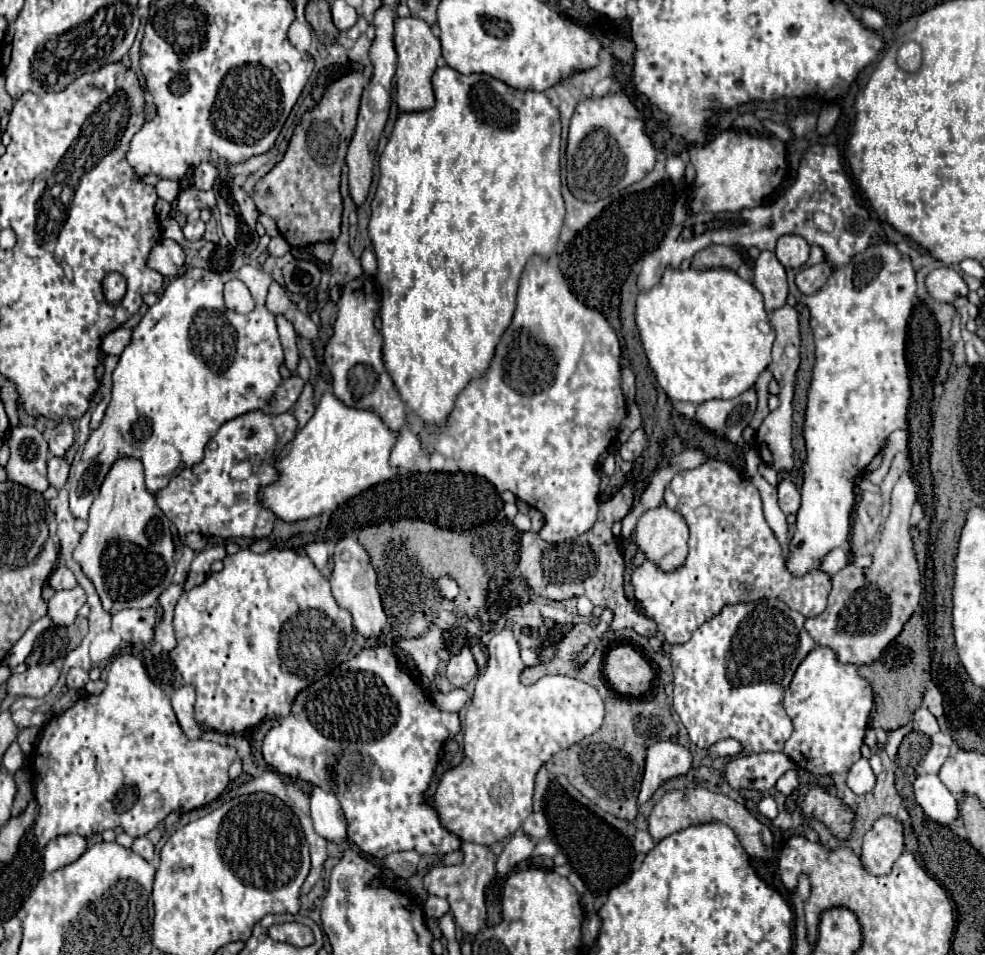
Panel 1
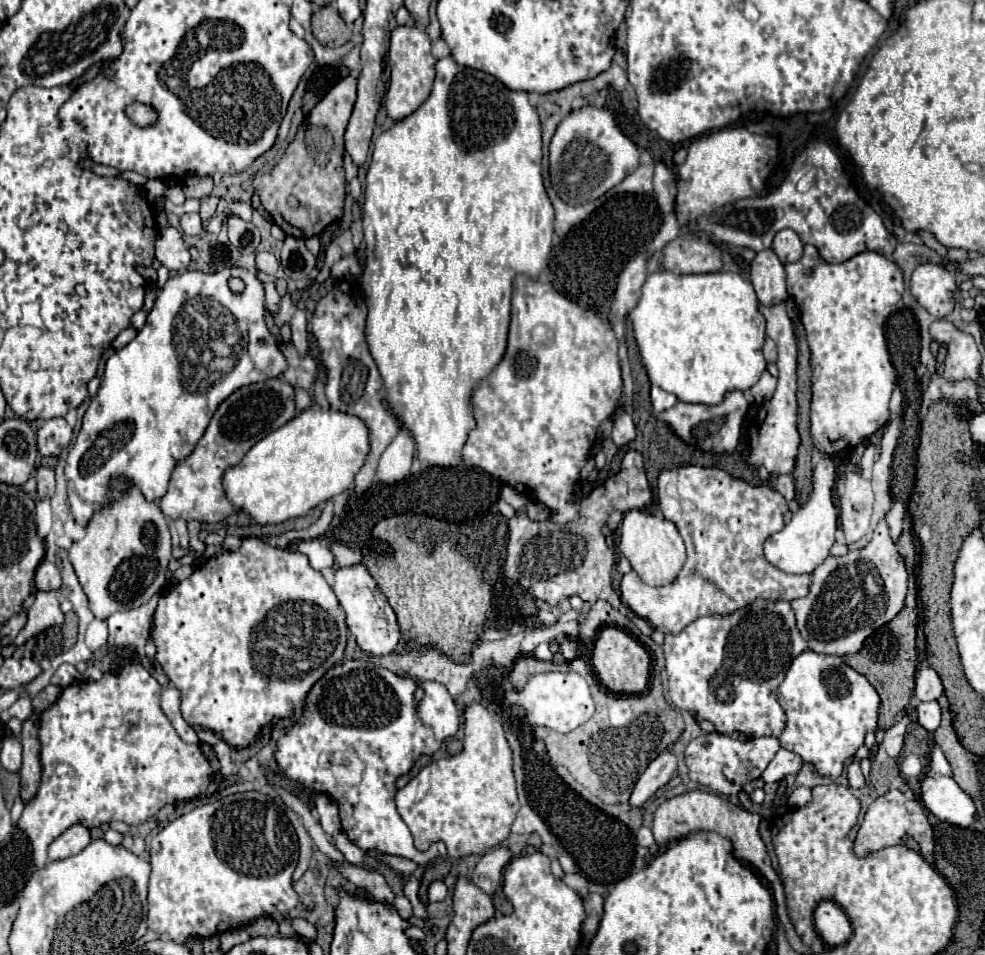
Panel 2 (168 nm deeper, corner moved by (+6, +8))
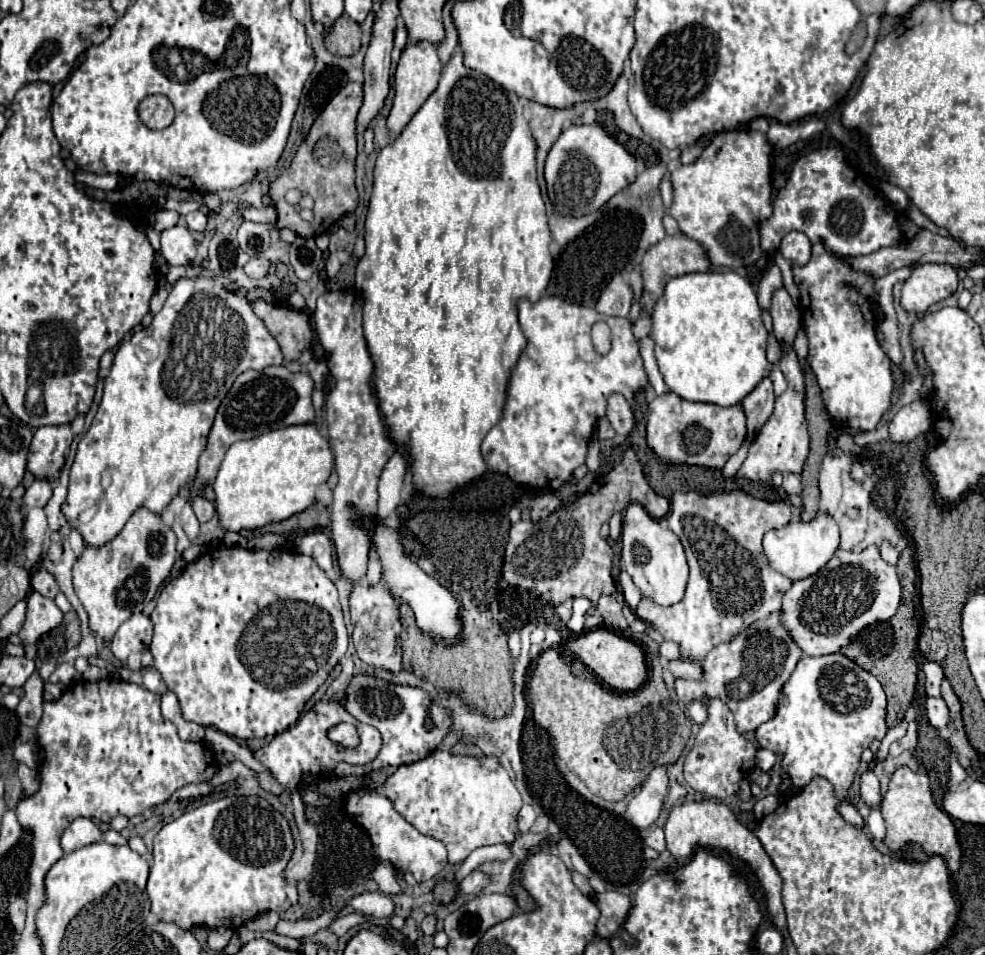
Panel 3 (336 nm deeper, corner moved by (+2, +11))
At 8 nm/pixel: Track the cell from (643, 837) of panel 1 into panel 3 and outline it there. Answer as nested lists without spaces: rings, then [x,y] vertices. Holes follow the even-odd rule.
[[[652,828],[650,836],[646,838],[646,844],[650,848],[654,848],[656,852],[664,852],[666,850],[666,840],[664,840],[664,830],[662,828]]]

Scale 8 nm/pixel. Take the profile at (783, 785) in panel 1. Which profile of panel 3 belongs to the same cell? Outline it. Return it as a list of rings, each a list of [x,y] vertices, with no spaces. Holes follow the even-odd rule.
[[[758,748],[758,752],[756,752],[756,766],[760,770],[764,770],[764,772],[770,770],[774,766],[774,762],[776,762],[776,754],[774,752],[770,752],[766,748]]]

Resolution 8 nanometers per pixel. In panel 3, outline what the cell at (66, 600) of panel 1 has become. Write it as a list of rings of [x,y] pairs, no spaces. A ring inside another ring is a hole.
[[[32,592],[26,598],[26,620],[18,636],[22,644],[34,644],[42,634],[54,630],[62,622],[62,612],[54,600],[44,598],[38,592]]]

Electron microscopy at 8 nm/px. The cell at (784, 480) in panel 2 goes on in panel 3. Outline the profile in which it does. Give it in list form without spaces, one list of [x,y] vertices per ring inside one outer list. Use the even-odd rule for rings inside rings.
[[[784,474],[784,484],[782,484],[782,488],[786,490],[788,496],[800,494],[800,490],[802,490],[802,486],[800,486],[800,476],[798,476],[798,474]]]

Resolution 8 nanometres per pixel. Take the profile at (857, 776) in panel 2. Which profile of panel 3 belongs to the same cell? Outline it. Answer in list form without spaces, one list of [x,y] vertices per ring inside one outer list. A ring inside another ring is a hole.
[[[870,770],[860,776],[860,798],[870,808],[880,808],[880,804],[882,804],[880,782],[874,776],[874,772],[870,772]]]

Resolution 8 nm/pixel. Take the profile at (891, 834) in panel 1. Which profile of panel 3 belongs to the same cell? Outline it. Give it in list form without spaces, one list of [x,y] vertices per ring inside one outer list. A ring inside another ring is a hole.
[[[900,766],[888,784],[888,792],[884,794],[882,816],[886,820],[884,844],[892,852],[898,852],[906,844],[920,844],[928,856],[934,856],[934,854],[942,856],[952,874],[960,870],[962,850],[958,844],[956,826],[952,818],[942,808],[936,806],[932,790],[930,790],[930,778],[926,772],[914,772],[908,766]]]

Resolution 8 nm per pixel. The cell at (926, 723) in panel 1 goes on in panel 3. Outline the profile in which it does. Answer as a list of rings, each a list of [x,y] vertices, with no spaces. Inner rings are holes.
[[[928,698],[926,700],[926,714],[934,728],[944,728],[948,724],[948,706],[942,698]]]

